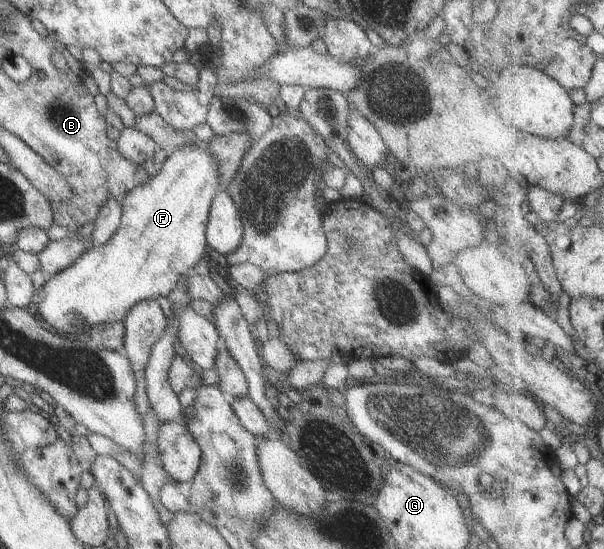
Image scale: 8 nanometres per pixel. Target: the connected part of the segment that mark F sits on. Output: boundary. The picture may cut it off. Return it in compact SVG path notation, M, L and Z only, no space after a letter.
M195 141L167 154L157 173L142 185L125 194L120 203L120 224L111 239L100 246L85 250L69 267L52 275L43 285L43 298L36 303L39 317L59 333L87 333L90 327L116 322L137 302L166 297L178 282L205 254L205 224L208 209L217 191L221 191L216 163L206 152L206 145Z

